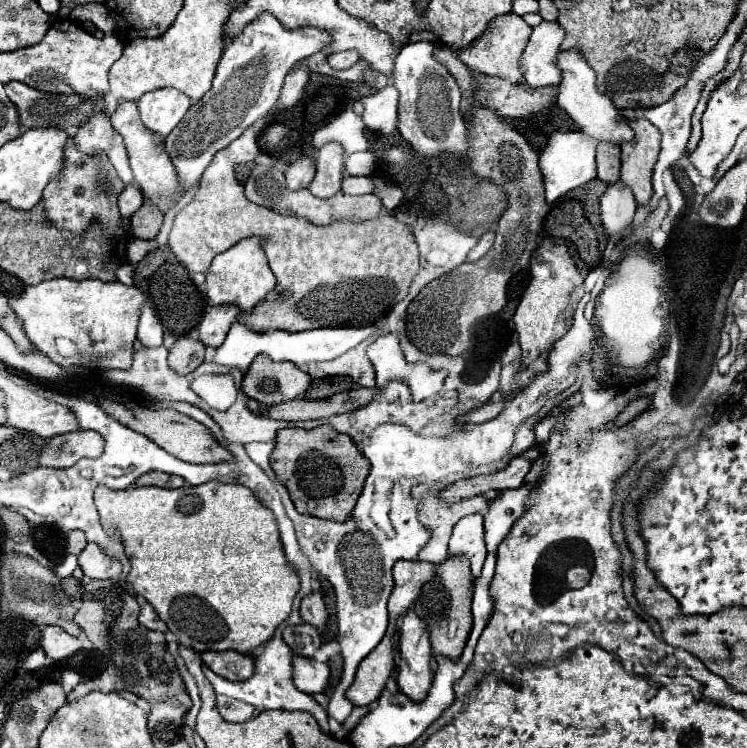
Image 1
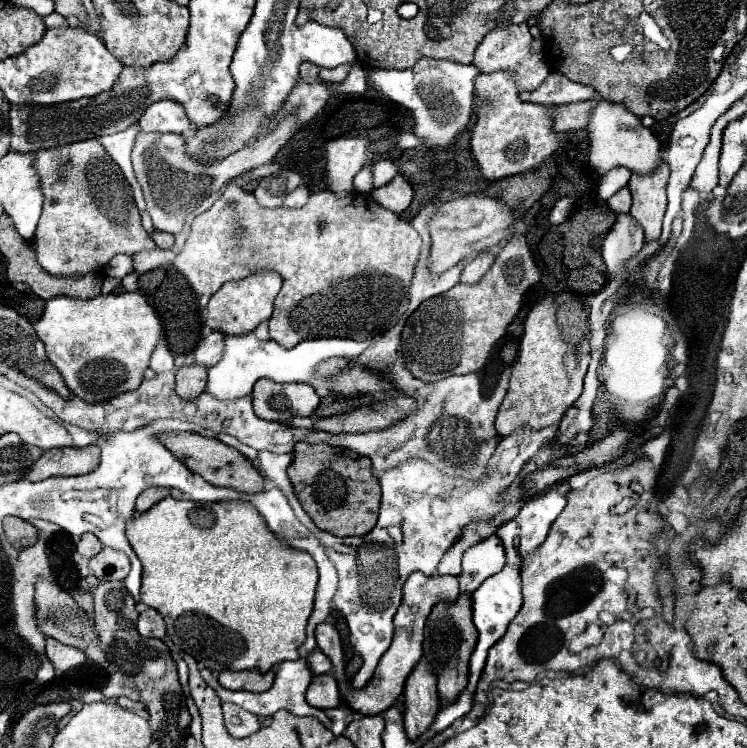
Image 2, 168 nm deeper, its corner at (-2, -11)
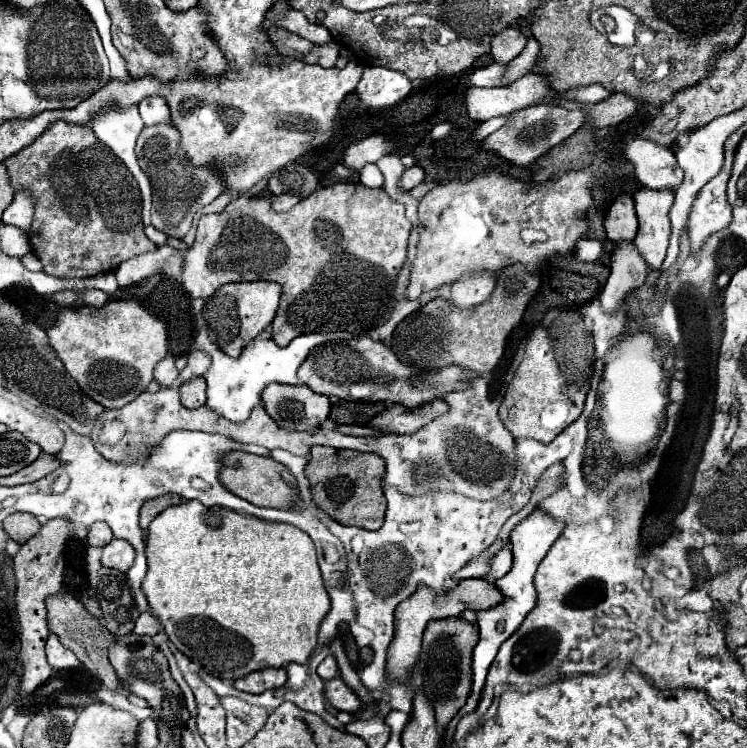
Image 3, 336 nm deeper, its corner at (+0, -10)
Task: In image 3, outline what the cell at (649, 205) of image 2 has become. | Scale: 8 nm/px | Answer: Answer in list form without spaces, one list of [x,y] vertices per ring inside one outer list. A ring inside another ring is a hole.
[[[641,187],[635,195],[635,211],[639,219],[639,229],[635,235],[635,245],[645,257],[647,265],[653,269],[659,269],[665,251],[669,245],[669,207],[673,203],[673,191],[671,189],[647,189]]]

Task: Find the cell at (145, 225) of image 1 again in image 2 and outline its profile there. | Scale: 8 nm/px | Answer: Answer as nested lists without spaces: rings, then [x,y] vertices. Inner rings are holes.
[[[155,230],[155,232],[151,234],[151,238],[155,240],[155,244],[157,244],[159,248],[173,248],[173,244],[175,244],[175,236],[165,234],[165,232],[159,232],[159,230]]]

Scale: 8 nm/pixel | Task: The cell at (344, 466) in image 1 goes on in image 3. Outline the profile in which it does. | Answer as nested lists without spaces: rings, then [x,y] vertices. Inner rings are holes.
[[[315,445],[309,453],[305,477],[309,479],[315,505],[327,515],[331,515],[331,519],[341,525],[355,525],[367,531],[375,531],[381,527],[387,509],[387,501],[381,489],[383,469],[385,461],[373,453],[339,451]]]

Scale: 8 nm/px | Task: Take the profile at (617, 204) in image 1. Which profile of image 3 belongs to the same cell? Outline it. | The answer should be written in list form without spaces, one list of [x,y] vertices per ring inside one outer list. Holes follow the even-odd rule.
[[[617,241],[609,261],[611,273],[603,291],[599,293],[599,301],[607,313],[617,313],[623,297],[631,289],[643,285],[649,267],[633,241]]]

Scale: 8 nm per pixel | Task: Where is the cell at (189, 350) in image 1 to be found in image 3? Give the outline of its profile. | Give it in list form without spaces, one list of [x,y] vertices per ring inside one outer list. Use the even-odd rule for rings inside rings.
[[[203,377],[189,379],[187,383],[181,385],[179,393],[181,393],[181,403],[187,409],[197,409],[205,405],[205,379]]]

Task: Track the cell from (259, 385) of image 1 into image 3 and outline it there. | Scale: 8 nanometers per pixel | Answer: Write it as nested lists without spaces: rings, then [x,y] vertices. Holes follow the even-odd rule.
[[[271,383],[261,393],[261,403],[271,419],[287,431],[317,431],[327,419],[329,397],[303,385]]]

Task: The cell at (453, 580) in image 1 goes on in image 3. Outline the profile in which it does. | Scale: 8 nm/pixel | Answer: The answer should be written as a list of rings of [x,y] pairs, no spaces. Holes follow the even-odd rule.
[[[463,617],[435,619],[427,625],[423,635],[423,651],[419,657],[419,667],[423,671],[423,689],[433,701],[437,727],[443,731],[453,715],[465,705],[471,691],[471,655],[479,641],[479,627]]]

